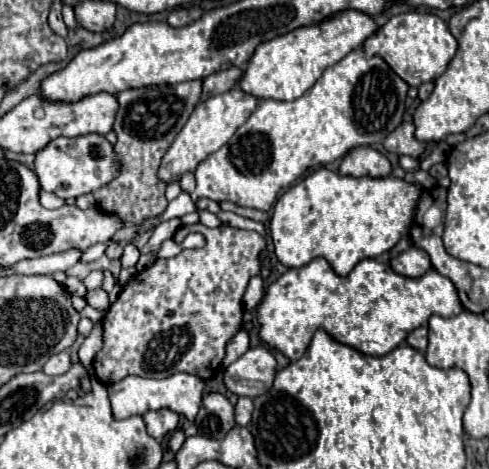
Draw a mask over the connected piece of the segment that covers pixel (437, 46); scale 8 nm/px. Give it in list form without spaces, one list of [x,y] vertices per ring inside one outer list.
[[[401,13],[391,17],[375,35],[363,43],[365,55],[379,55],[385,63],[411,87],[419,87],[425,81],[437,79],[453,59],[457,51],[457,41],[451,35],[447,23],[431,13]]]

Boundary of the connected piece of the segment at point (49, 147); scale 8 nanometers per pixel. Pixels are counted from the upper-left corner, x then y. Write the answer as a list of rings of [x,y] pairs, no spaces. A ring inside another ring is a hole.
[[[87,133],[79,137],[57,137],[35,153],[33,171],[43,191],[55,193],[61,199],[77,199],[87,193],[95,193],[121,173],[119,157],[105,135]]]

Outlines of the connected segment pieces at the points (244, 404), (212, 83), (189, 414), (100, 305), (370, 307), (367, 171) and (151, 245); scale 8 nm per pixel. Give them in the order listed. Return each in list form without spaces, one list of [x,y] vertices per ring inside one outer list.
[[[239,397],[237,405],[235,405],[235,421],[245,427],[251,421],[251,413],[253,413],[253,401],[249,397]]]
[[[229,67],[225,71],[205,77],[203,79],[203,99],[233,89],[241,81],[241,77],[243,77],[243,69],[239,69],[239,67]]]
[[[175,373],[165,379],[141,379],[141,377],[125,377],[123,381],[109,385],[109,403],[113,411],[113,419],[127,419],[131,415],[143,415],[147,411],[159,411],[159,409],[171,409],[179,415],[185,415],[187,419],[194,422],[197,417],[197,411],[201,407],[201,397],[203,397],[205,383],[187,373]]]
[[[95,289],[95,291],[87,291],[87,303],[97,309],[97,311],[105,311],[109,307],[109,297],[103,289]]]
[[[319,257],[301,269],[287,269],[277,281],[269,283],[263,299],[255,307],[255,317],[259,325],[259,339],[271,349],[281,351],[289,361],[297,361],[305,353],[307,341],[311,341],[313,333],[319,327],[325,329],[335,341],[349,345],[365,355],[379,357],[401,345],[409,331],[417,329],[419,325],[427,325],[429,315],[437,313],[441,317],[455,317],[461,311],[463,307],[459,305],[455,285],[451,285],[447,277],[435,273],[435,269],[429,269],[421,279],[407,279],[395,273],[387,261],[365,259],[359,265],[355,265],[355,269],[349,275],[339,277],[331,269],[331,265]]]
[[[355,147],[347,153],[339,169],[343,175],[351,177],[389,177],[391,163],[389,159],[373,147]]]
[[[171,219],[171,221],[159,223],[159,225],[153,229],[153,233],[151,233],[151,237],[149,237],[149,241],[147,241],[145,247],[140,249],[140,254],[144,255],[148,252],[155,251],[155,249],[159,249],[161,243],[163,243],[165,239],[171,239],[179,227],[181,227],[181,219]]]

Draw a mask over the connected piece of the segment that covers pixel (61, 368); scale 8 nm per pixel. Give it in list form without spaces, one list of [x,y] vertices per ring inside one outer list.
[[[61,351],[57,355],[51,355],[49,361],[43,365],[43,371],[47,375],[63,375],[71,367],[71,359],[67,351]]]

